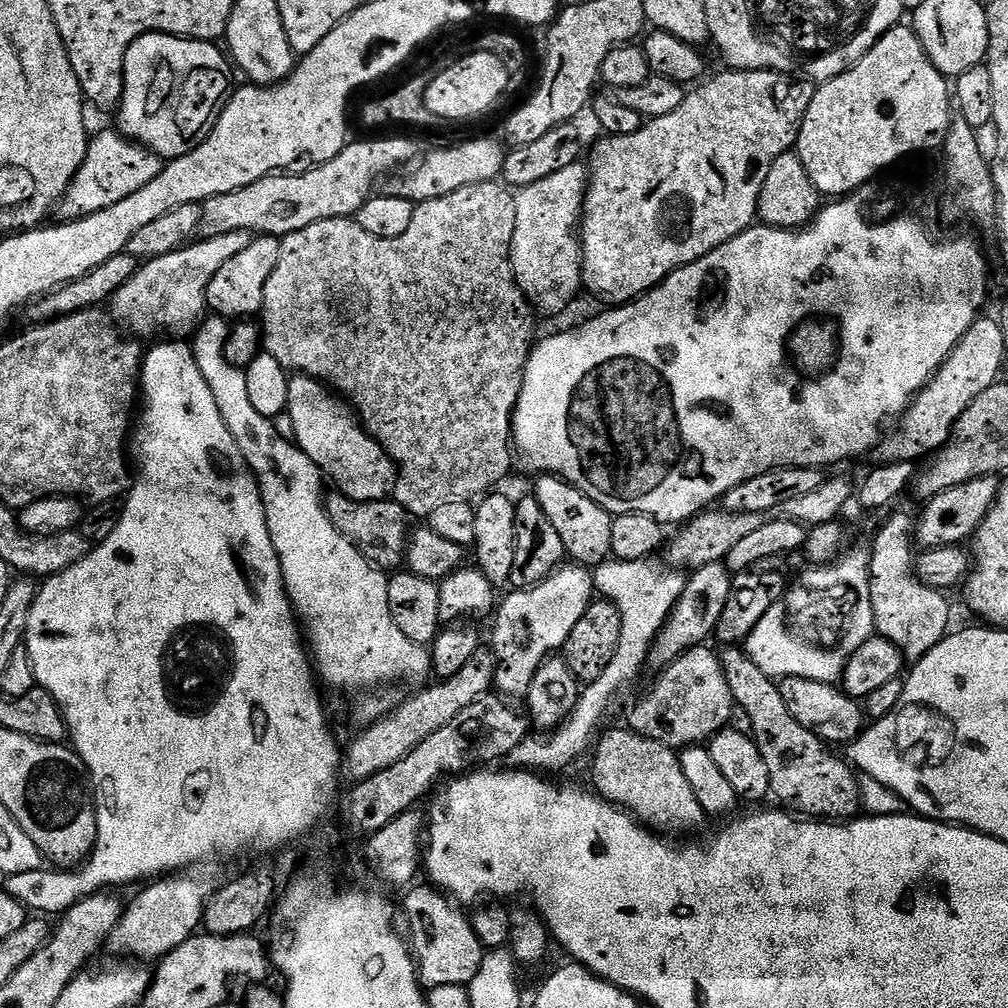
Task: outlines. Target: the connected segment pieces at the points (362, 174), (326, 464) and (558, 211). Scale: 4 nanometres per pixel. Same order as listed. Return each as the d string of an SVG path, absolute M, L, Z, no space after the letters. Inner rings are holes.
M360 140L357 144L352 143L345 143L344 149L333 160L305 167L308 168L305 172L263 176L242 190L218 194L203 201L200 204L199 239L234 234L234 230L283 238L298 230L306 230L306 226L314 226L314 222L355 217L356 211L377 191L376 183L387 172L395 173L395 168L403 160L411 161L413 157L412 144L408 140Z
M303 374L290 384L286 415L294 422L294 441L306 458L337 484L339 491L358 502L383 500L388 492L390 461L380 443L369 436L353 409L339 395L333 394L319 380Z
M577 162L566 166L566 170L558 170L558 174L550 174L550 178L542 178L542 182L534 182L534 186L526 186L515 193L514 238L510 246L512 278L517 293L523 299L525 296L544 316L562 311L571 302L572 295L582 288L578 229L584 210L584 196L588 192L589 174L589 169L582 165Z

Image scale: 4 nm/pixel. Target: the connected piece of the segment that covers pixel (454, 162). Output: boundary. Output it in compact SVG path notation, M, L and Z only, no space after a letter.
M468 140L465 144L454 145L453 148L440 148L437 152L430 153L421 164L413 163L408 176L397 175L397 180L390 188L391 195L401 196L417 205L430 202L434 198L442 198L446 194L454 194L466 186L491 184L504 170L506 148L501 144L496 140Z

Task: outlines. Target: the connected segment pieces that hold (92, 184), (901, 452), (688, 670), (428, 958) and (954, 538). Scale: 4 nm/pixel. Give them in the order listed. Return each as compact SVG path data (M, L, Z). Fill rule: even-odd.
M119 131L100 132L97 136L95 133L88 141L80 169L74 174L66 194L60 199L59 219L81 220L90 214L98 214L98 210L114 206L114 202L122 202L122 198L130 198L130 194L138 194L142 186L147 186L149 182L154 182L154 178L158 178L161 167L161 157L121 136Z
M977 318L970 330L966 330L956 349L948 355L944 364L899 417L900 425L877 446L876 456L880 464L897 464L903 460L917 462L931 457L947 443L952 427L966 406L970 406L970 402L974 402L982 390L1001 379L1000 367L1004 364L1006 342L1002 338L999 319L984 319Z
M697 646L677 656L673 664L659 673L649 696L632 708L626 721L633 732L654 738L666 746L683 750L711 741L731 722L732 691L720 665L720 657L708 646Z
M409 887L403 893L404 920L408 923L406 940L415 959L421 985L431 989L471 984L486 955L484 943L478 938L478 934L474 934L471 919L465 913L463 916L459 912L461 909L435 887L416 887Z
M974 476L970 482L954 486L923 505L924 513L914 524L914 540L921 549L950 548L971 541L978 526L992 508L1001 481L993 476Z

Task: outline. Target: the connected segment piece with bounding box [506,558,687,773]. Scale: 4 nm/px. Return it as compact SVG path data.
M609 558L595 565L592 572L593 589L599 595L607 596L612 600L622 618L618 650L615 651L606 670L596 680L589 681L581 689L574 710L557 729L546 733L530 732L522 742L514 746L506 758L507 765L511 769L556 772L576 761L587 748L589 751L595 737L594 732L609 710L612 700L637 678L642 666L645 667L653 641L687 584L687 579L681 571L671 570L662 560L660 562L656 559Z

